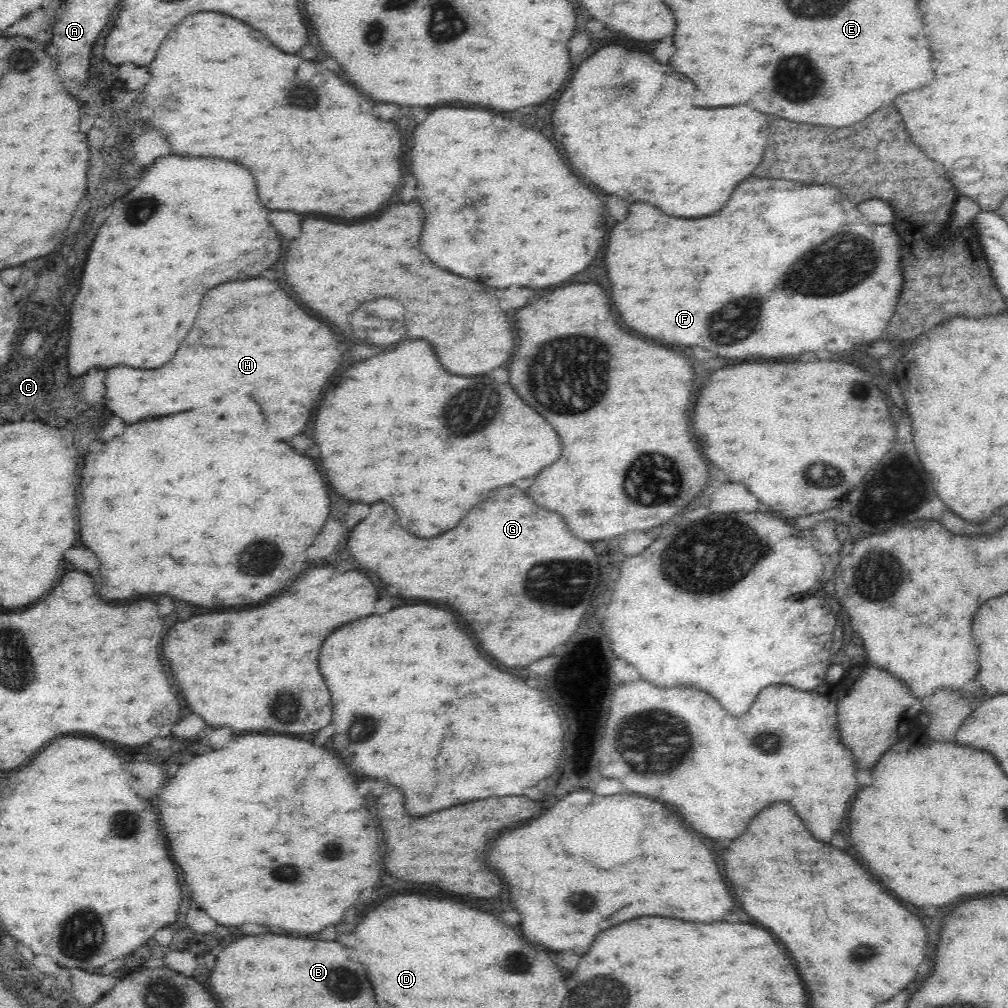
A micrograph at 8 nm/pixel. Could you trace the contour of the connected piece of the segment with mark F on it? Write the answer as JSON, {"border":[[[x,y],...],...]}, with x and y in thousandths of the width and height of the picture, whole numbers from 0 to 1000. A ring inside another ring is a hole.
{"border":[[[740,177],[730,185],[722,202],[710,210],[708,214],[692,216],[692,218],[675,218],[669,214],[661,214],[647,202],[631,200],[625,204],[625,210],[619,220],[613,220],[605,234],[601,246],[601,268],[607,280],[607,300],[615,310],[617,319],[657,341],[677,341],[677,343],[696,343],[704,349],[710,349],[716,355],[776,355],[776,353],[792,353],[798,349],[821,347],[821,349],[837,349],[845,343],[855,343],[871,337],[877,331],[883,316],[886,314],[892,294],[897,282],[895,267],[894,234],[886,222],[863,222],[849,204],[835,194],[831,187],[796,183],[784,179],[758,179],[758,177]],[[831,252],[839,260],[831,260]]]}

